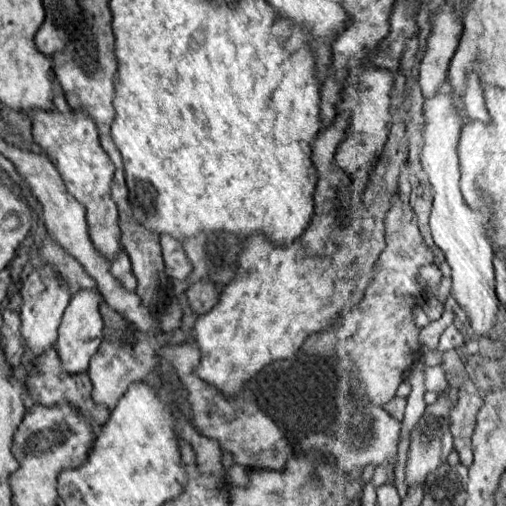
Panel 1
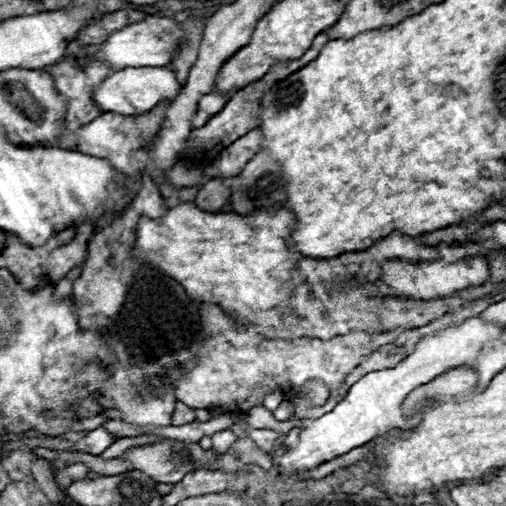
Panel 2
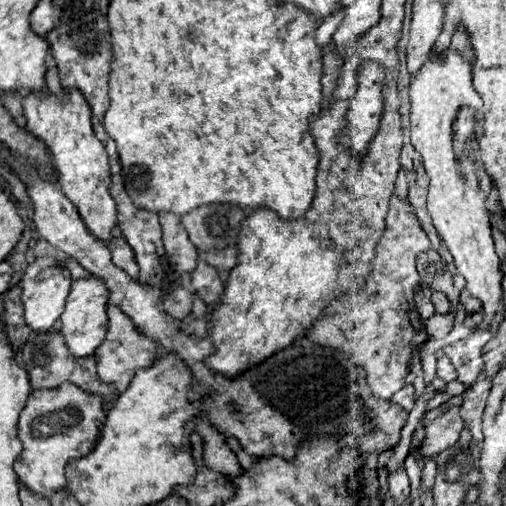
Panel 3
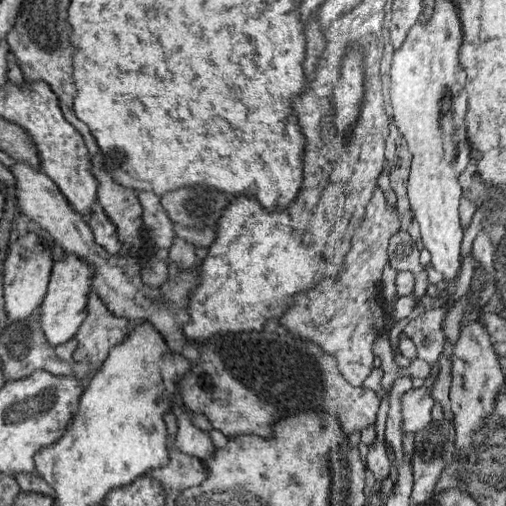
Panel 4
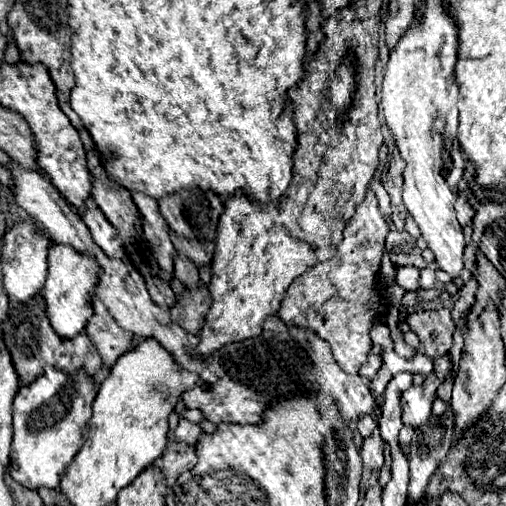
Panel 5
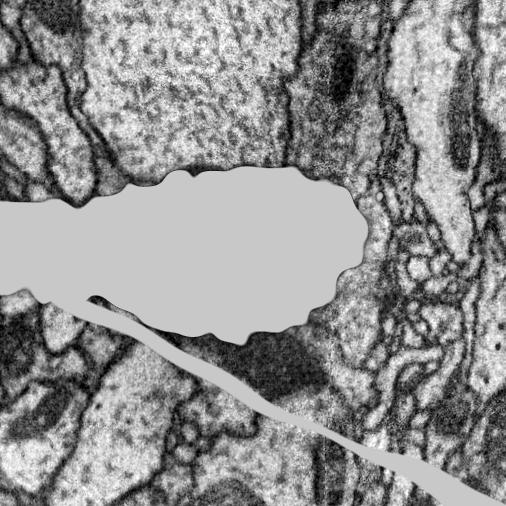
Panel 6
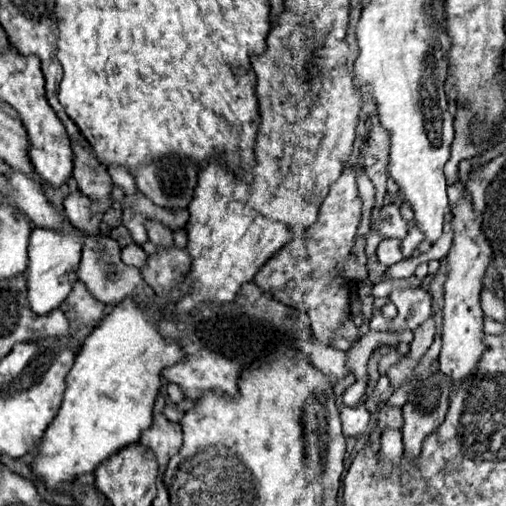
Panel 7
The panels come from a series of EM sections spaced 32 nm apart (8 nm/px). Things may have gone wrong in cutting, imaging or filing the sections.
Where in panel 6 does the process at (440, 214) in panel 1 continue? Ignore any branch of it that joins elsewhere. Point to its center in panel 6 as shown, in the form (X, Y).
(433, 60)

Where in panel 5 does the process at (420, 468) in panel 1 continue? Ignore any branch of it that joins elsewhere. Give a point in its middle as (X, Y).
(416, 405)

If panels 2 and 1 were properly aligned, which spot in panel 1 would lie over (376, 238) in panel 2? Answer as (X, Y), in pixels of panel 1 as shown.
(311, 161)

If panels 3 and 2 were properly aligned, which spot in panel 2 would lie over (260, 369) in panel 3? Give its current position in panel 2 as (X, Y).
(156, 270)

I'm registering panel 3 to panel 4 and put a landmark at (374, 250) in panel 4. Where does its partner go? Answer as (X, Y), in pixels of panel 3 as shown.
(400, 262)

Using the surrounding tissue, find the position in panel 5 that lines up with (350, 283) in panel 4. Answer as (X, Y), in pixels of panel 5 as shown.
(347, 269)

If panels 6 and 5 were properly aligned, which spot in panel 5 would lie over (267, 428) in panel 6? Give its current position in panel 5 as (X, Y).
(272, 417)

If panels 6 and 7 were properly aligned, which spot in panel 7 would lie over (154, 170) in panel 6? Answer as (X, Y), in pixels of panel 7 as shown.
(128, 160)

